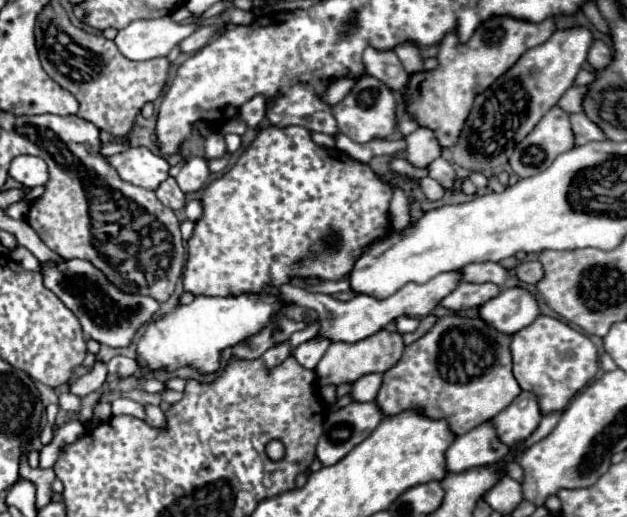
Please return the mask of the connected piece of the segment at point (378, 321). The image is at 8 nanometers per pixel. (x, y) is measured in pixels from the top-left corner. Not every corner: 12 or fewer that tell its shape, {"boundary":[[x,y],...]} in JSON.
{"boundary":[[446,271],[386,299],[336,301],[296,285],[280,297],[318,311],[320,335],[356,343],[400,315],[426,317],[462,281]]}

